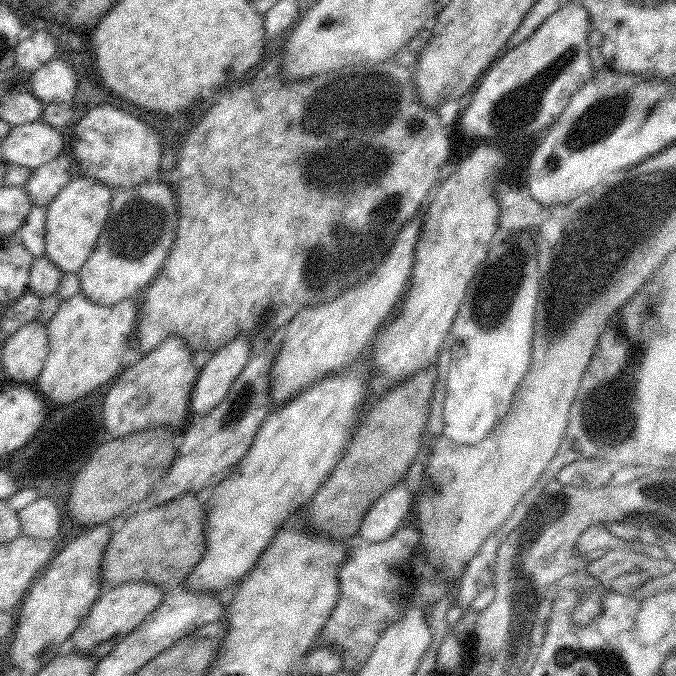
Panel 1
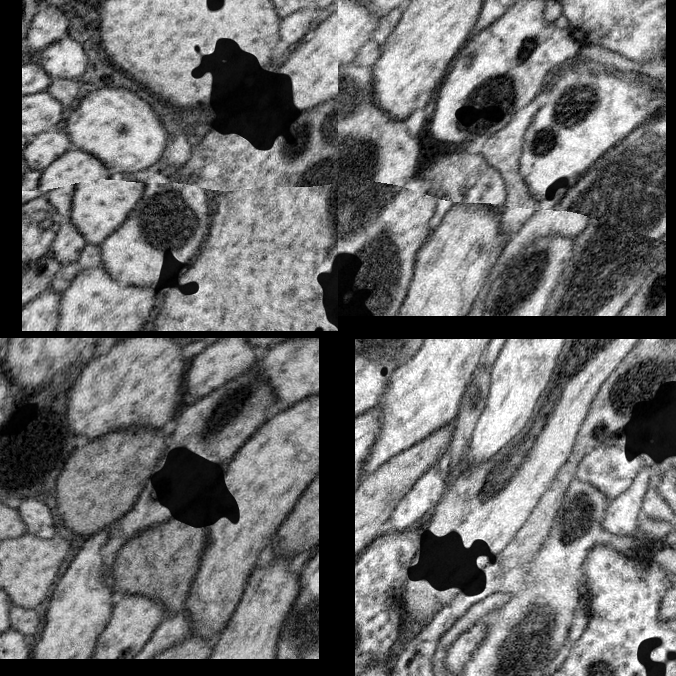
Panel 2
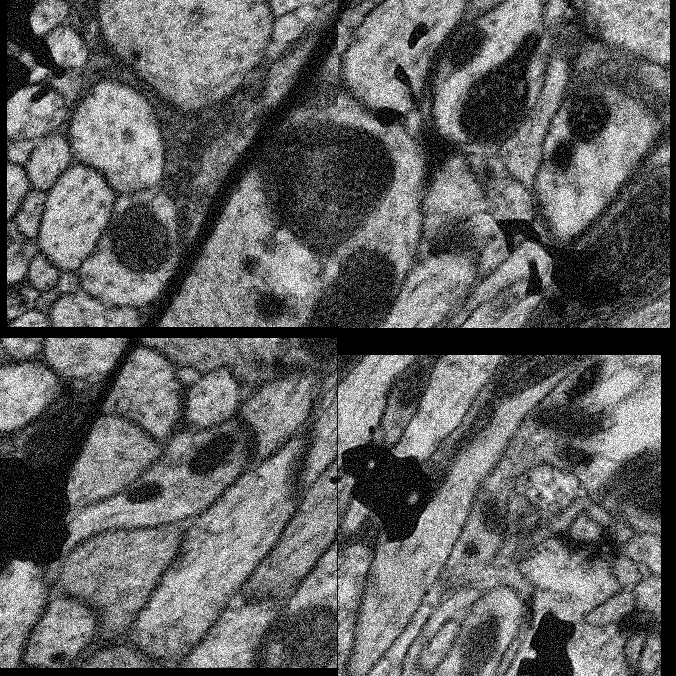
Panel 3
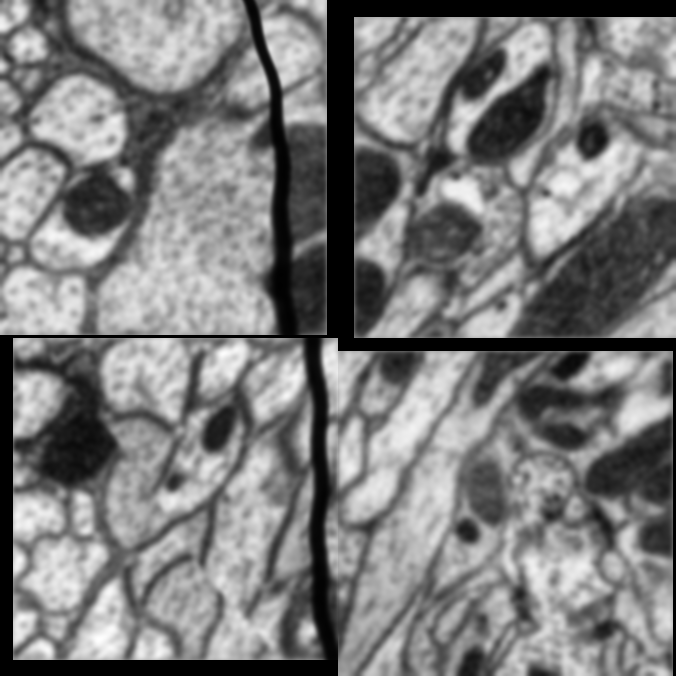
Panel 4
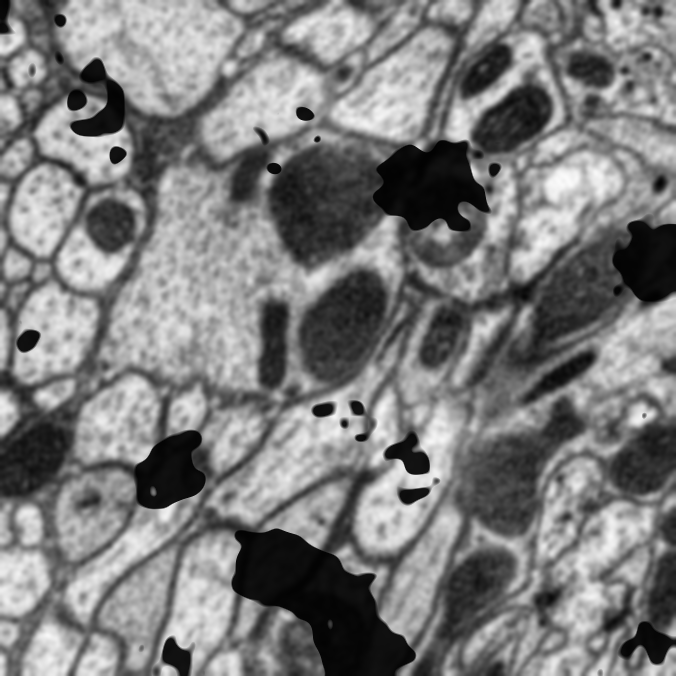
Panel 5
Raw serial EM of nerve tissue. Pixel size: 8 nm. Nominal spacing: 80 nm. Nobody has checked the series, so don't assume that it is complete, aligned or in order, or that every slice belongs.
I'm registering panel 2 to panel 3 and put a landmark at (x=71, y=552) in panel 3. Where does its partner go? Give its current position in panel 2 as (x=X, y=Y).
(x=114, y=567)

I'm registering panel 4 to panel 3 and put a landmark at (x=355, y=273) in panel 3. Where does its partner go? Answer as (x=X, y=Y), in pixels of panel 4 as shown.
(x=322, y=258)

